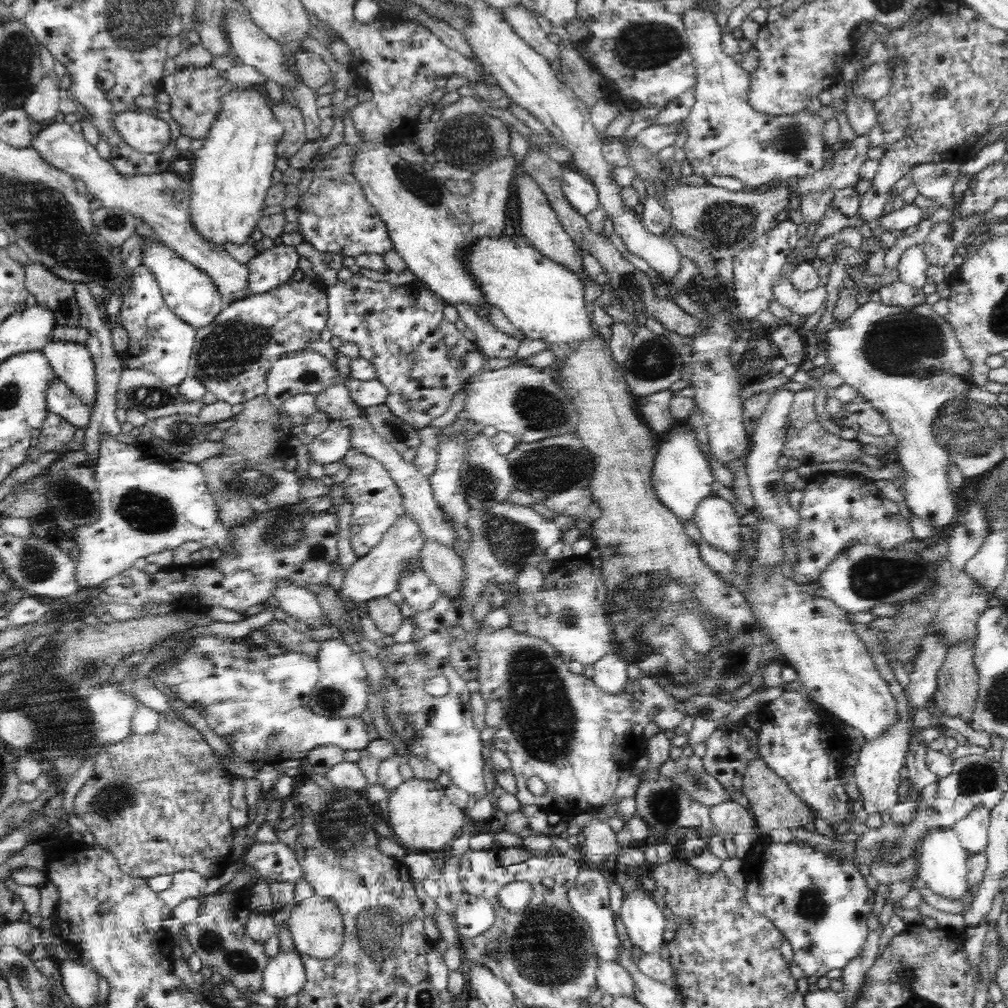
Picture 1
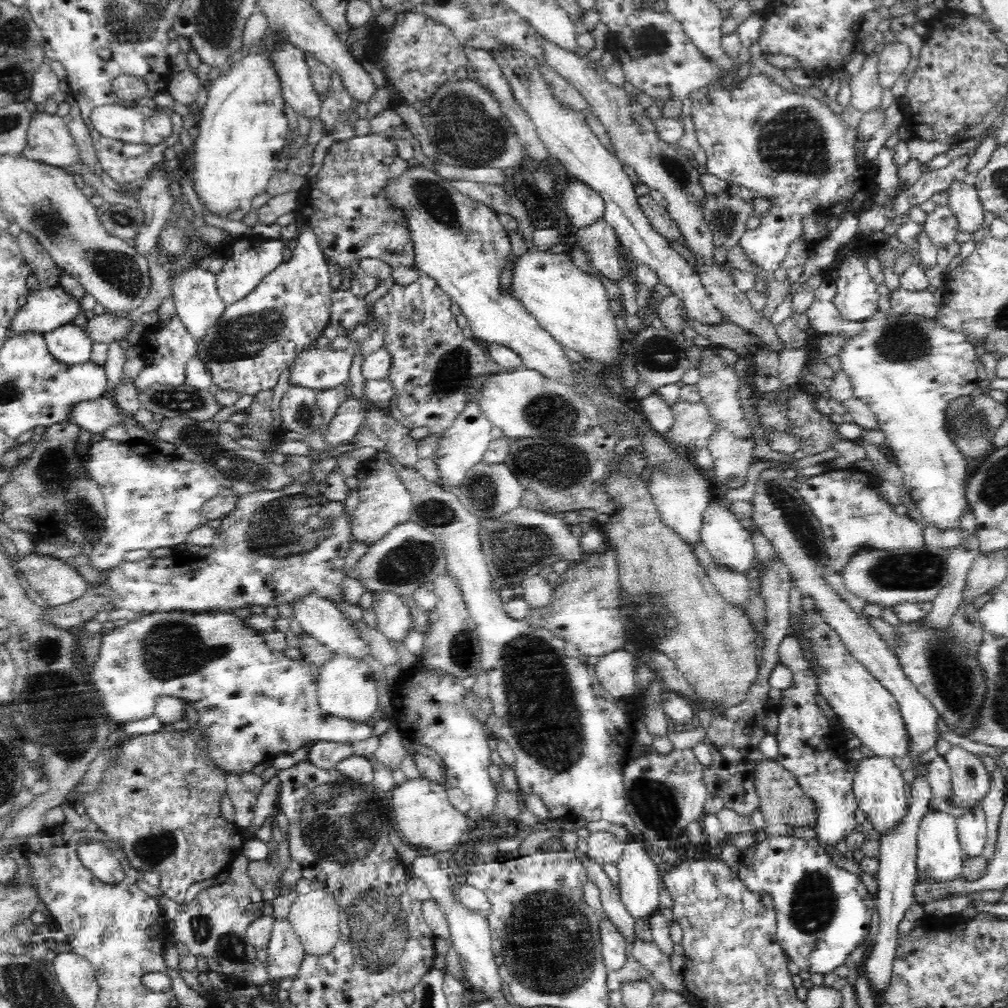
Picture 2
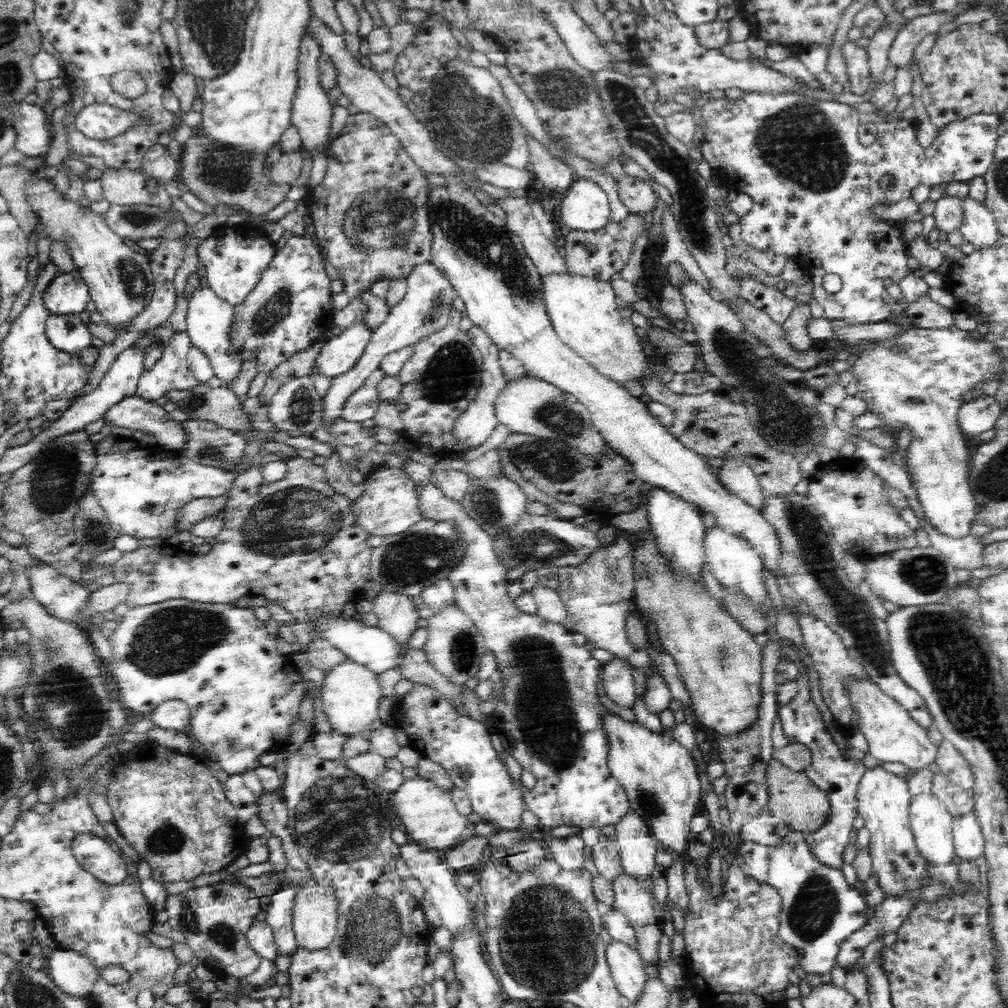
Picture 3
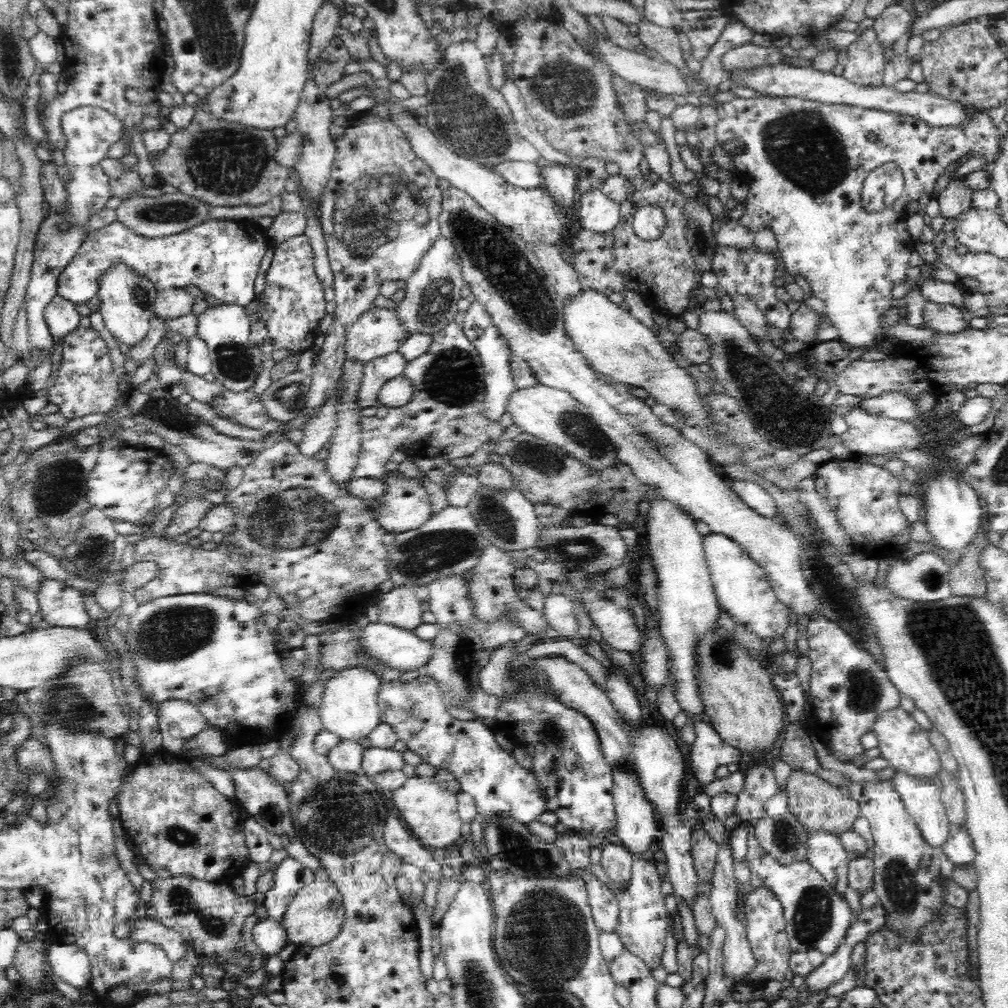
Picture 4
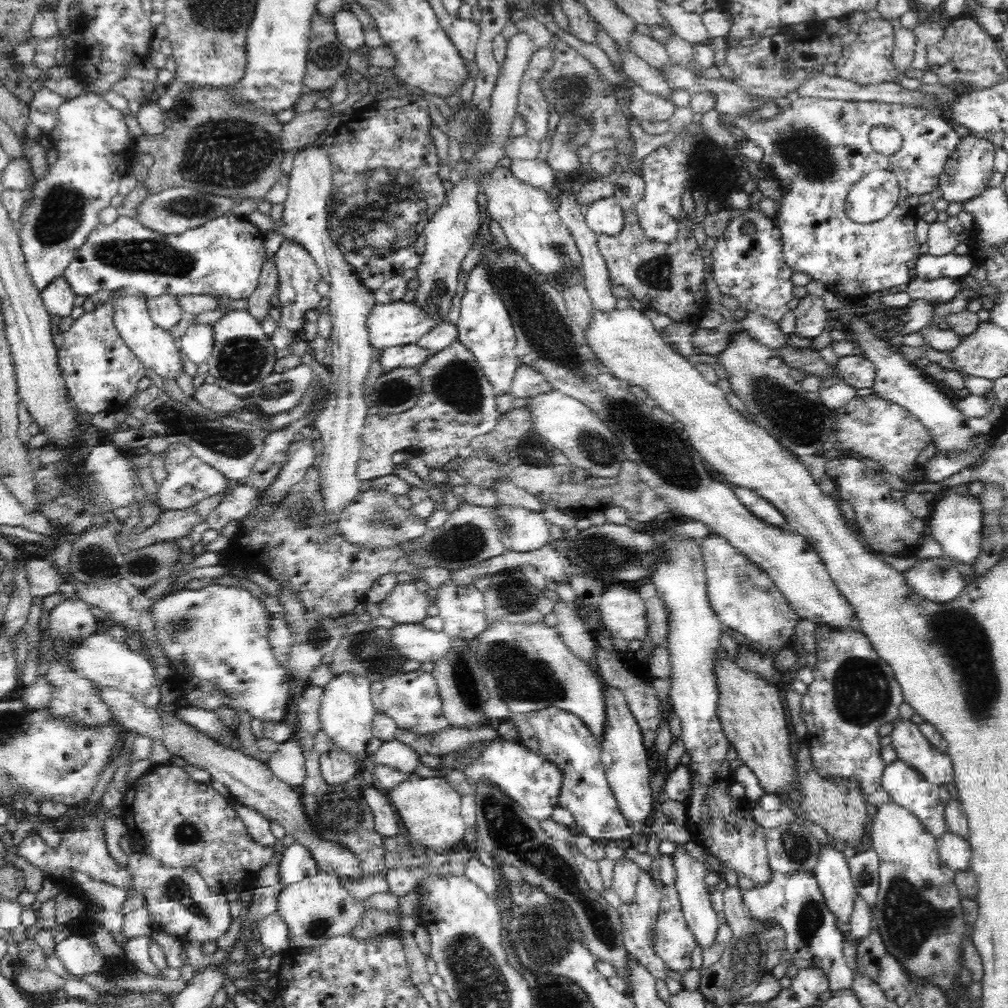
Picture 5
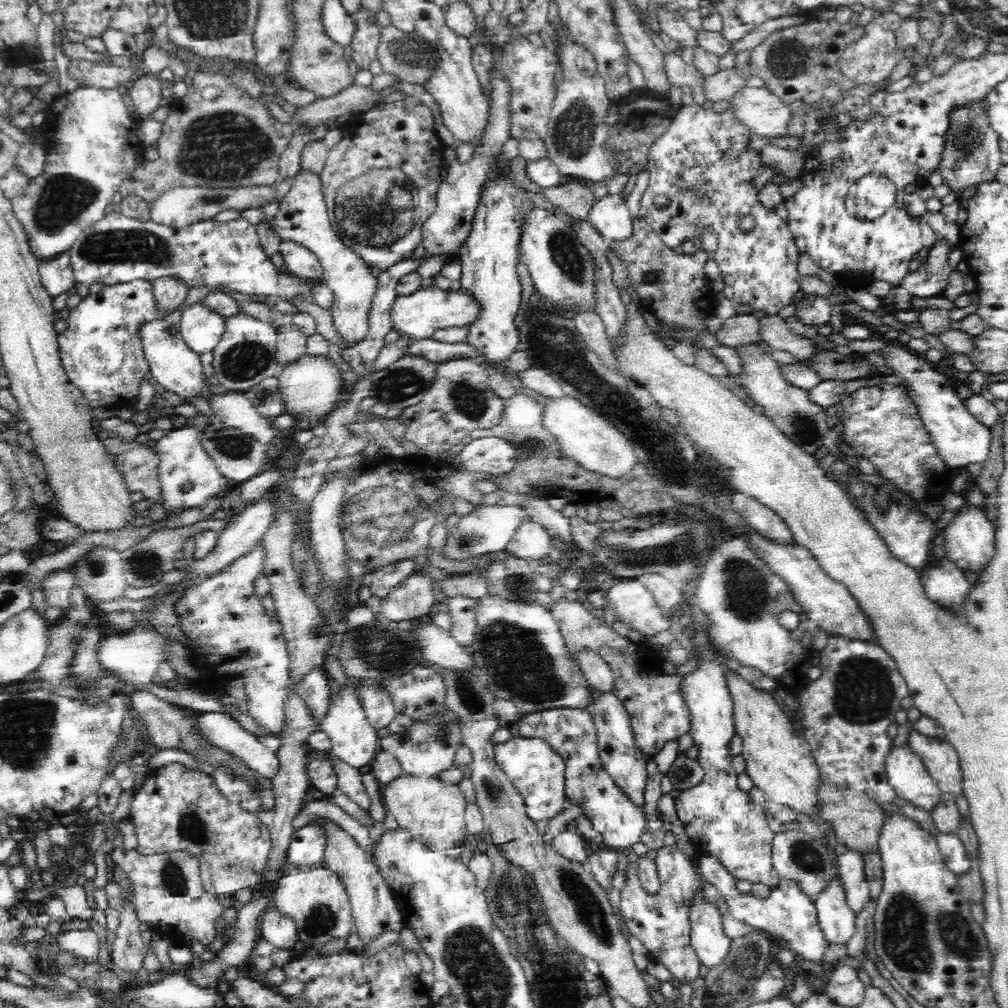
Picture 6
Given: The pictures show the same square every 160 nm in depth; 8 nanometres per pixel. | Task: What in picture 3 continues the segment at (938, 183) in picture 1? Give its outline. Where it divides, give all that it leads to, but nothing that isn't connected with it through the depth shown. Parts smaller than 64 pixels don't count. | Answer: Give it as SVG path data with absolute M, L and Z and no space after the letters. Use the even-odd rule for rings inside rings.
M966 196L962 198L964 216L959 226L964 243L972 243L974 248L986 249L987 246L1000 245L1000 231L996 226L994 215L984 202L980 204Z

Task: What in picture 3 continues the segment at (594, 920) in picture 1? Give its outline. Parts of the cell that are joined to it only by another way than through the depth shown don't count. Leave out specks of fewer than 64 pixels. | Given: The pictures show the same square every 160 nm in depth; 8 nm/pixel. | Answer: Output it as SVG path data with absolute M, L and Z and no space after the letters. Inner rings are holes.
M617 940L606 945L606 956L617 991L634 1005L648 980L644 960L630 945Z

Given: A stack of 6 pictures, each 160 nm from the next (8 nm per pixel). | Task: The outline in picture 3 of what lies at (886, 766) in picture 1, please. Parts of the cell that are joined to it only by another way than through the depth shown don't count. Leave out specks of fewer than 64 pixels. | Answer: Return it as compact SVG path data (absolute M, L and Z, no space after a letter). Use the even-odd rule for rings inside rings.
M876 766L860 779L857 791L858 813L865 820L865 827L871 832L869 853L872 860L872 871L878 877L882 892L888 896L900 896L908 888L918 888L920 884L930 883L929 869L931 864L926 862L916 847L914 833L909 817L910 788L907 780L886 772L882 766Z

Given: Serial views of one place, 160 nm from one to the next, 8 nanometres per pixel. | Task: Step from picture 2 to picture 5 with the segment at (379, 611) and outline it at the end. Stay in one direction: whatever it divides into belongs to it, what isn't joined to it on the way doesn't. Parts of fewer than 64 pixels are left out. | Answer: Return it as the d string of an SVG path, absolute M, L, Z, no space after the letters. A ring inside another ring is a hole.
M412 578L397 583L392 592L379 602L380 614L400 624L418 624L428 616L430 597L420 592Z

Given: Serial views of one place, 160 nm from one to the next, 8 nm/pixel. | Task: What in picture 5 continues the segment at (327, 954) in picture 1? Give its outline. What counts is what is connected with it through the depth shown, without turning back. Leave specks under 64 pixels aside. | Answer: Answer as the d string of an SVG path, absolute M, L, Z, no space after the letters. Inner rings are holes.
M319 872L317 876L287 884L280 891L276 911L287 924L290 949L299 949L320 946L330 938L350 932L362 916L363 908L348 894L336 875Z

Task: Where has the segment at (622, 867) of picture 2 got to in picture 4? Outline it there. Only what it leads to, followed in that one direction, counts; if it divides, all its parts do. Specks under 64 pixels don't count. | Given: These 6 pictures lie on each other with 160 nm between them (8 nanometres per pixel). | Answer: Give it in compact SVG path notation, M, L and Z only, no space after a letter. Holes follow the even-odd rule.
M613 768L614 776L614 805L617 816L616 833L623 842L626 851L634 858L648 850L652 837L657 835L658 819L654 813L654 806L649 803L643 790L639 787L638 779L627 768Z

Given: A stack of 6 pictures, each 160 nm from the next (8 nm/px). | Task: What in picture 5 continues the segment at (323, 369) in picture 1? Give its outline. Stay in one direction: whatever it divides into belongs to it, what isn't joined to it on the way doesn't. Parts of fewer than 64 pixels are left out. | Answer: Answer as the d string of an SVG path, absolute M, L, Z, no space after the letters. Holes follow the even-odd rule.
M414 300L377 303L367 317L367 338L374 350L414 344L442 322L445 318L427 314Z

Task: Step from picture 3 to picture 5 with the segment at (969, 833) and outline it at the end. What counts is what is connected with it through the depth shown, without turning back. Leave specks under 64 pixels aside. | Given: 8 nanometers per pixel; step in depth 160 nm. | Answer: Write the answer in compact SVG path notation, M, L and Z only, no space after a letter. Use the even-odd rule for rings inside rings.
M947 830L937 838L937 851L948 869L954 872L971 869L972 849L968 839Z

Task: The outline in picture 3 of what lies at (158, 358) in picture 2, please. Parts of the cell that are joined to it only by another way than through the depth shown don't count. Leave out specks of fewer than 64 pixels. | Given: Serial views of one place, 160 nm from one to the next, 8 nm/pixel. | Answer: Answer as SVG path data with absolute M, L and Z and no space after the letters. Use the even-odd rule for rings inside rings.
M178 332L164 348L162 358L150 370L144 369L135 395L154 401L172 390L192 390L199 386L187 363L188 348L191 346L188 334Z

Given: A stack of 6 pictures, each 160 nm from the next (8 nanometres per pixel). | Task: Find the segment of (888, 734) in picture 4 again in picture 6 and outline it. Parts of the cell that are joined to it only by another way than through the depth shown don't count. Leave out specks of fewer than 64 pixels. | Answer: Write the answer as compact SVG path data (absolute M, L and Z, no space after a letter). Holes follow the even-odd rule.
M911 729L908 748L926 766L931 778L936 780L941 793L963 796L963 775L959 755L947 741L922 735Z

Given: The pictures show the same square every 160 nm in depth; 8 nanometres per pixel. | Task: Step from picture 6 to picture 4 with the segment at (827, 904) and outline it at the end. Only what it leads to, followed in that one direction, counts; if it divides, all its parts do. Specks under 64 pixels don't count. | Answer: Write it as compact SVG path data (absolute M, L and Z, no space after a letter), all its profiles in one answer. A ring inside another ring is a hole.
M816 831L808 836L806 842L807 862L822 874L824 881L832 884L834 892L842 896L848 890L849 862L848 852L844 849L837 833Z

